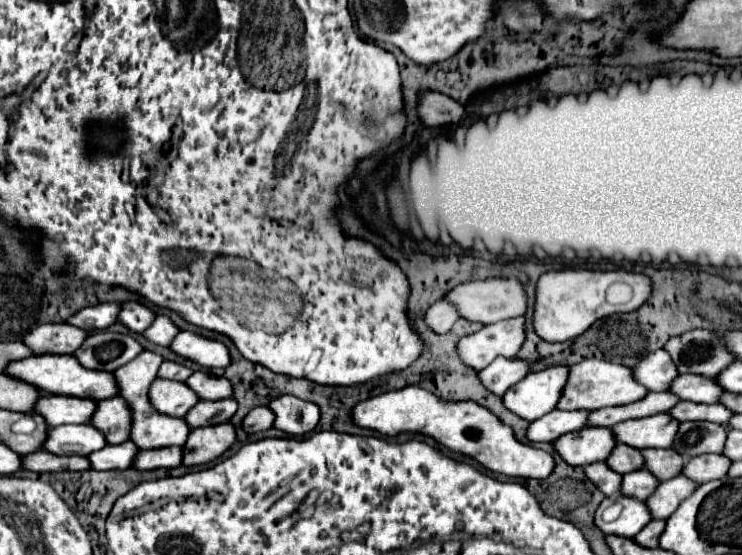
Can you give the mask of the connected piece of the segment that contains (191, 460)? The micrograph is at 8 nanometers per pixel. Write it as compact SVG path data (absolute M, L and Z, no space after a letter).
M220 423L212 427L192 429L188 441L184 443L184 465L202 465L210 463L228 451L236 441L234 425Z

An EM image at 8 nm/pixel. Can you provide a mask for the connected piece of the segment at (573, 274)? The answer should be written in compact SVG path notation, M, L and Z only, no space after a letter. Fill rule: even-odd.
M562 269L548 271L538 279L534 329L544 341L568 341L590 329L598 319L614 313L632 313L642 307L652 295L652 279L644 273L630 271L590 271L590 269Z

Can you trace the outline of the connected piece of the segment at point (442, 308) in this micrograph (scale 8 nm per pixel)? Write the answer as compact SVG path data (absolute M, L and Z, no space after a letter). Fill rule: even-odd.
M438 299L428 311L426 311L426 323L436 333L446 333L452 329L452 325L460 319L460 313L456 305L450 305L446 299Z

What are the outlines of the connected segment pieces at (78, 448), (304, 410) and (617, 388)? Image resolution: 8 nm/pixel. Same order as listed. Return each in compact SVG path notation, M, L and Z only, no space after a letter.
M90 423L58 425L48 431L44 449L56 455L90 455L108 445L104 433Z
M282 395L272 399L270 409L274 411L274 427L286 431L290 435L304 435L310 433L320 419L318 405L298 399L294 395Z
M592 359L592 361L582 361L570 367L570 377L568 377L568 385L558 401L558 409L588 409L588 411L596 411L602 407L612 407L612 405L626 405L632 401L640 401L644 395L648 393L648 389L638 383L634 379L634 371L630 367L624 365L616 365L610 361L600 361L600 359Z

